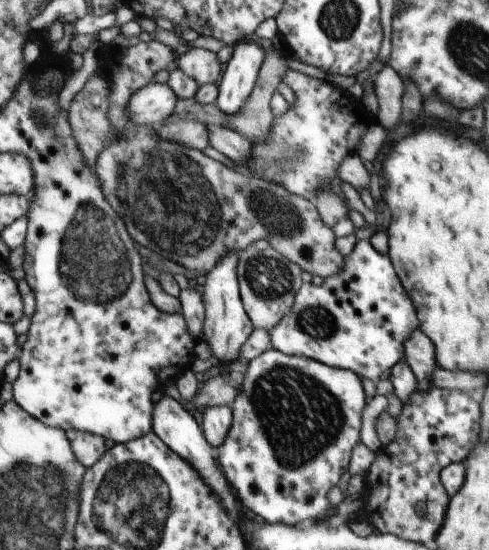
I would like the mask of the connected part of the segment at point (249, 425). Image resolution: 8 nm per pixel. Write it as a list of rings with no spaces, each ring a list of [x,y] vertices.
[[[272,347],[253,358],[249,362],[245,380],[243,380],[241,388],[239,388],[235,402],[233,402],[233,424],[231,424],[231,428],[225,434],[225,442],[221,442],[221,446],[217,446],[217,459],[221,466],[221,471],[244,509],[252,512],[257,518],[272,524],[282,523],[288,526],[302,527],[303,525],[319,523],[325,520],[325,512],[330,507],[327,494],[333,487],[338,486],[341,476],[348,472],[353,448],[360,442],[362,414],[366,402],[362,380],[351,370],[334,369],[311,358],[305,358],[305,356],[283,354],[283,352]]]

